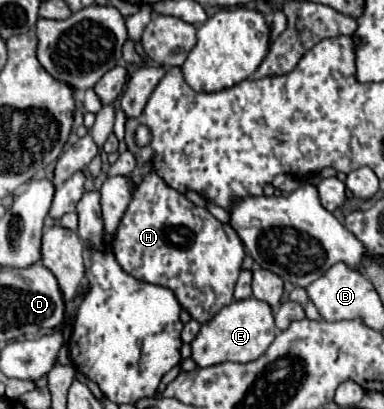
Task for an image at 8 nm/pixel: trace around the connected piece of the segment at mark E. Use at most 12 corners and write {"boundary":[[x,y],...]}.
{"boundary":[[255,297],[223,307],[191,343],[199,367],[261,357],[275,339]]}

